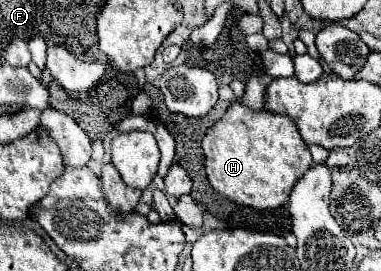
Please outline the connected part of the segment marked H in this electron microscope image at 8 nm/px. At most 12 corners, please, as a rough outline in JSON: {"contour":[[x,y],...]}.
{"contour":[[235,101],[201,145],[213,189],[285,205],[313,163],[291,119]]}

